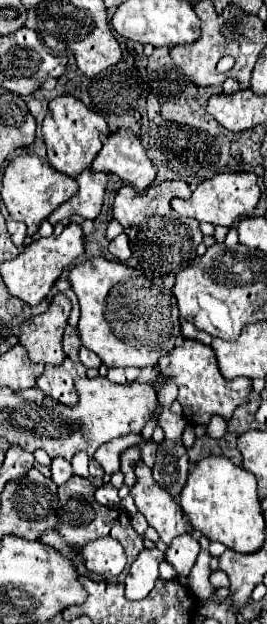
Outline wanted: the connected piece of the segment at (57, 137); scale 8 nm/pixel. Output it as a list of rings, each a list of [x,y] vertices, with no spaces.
[[[59,96],[49,102],[49,112],[43,120],[43,140],[47,146],[47,160],[49,164],[67,174],[67,176],[79,176],[83,170],[87,170],[101,150],[101,136],[109,134],[109,126],[103,116],[91,112],[81,100],[73,96]]]

